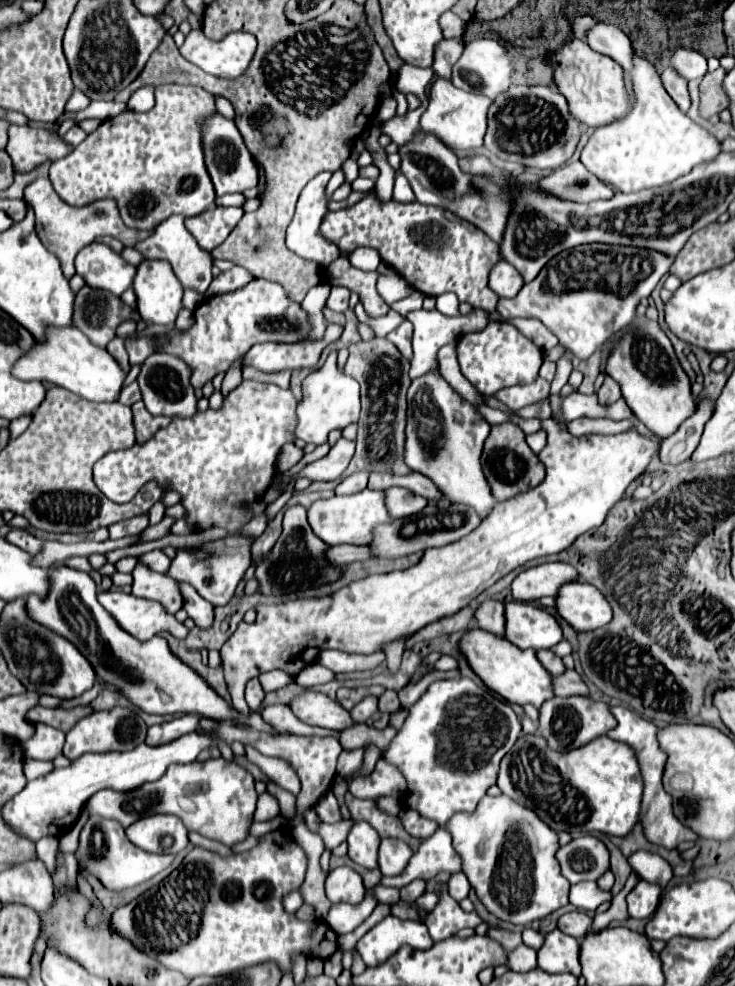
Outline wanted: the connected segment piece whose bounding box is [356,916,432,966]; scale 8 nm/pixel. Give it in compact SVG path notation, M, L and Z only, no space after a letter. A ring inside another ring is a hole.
M386 916L366 932L356 944L356 949L366 966L376 966L382 964L382 960L388 960L388 956L392 956L402 944L416 950L428 950L432 946L432 938L422 922Z

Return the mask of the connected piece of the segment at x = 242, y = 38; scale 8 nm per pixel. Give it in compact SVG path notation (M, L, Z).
M192 30L180 46L180 54L188 62L218 78L242 76L254 56L254 50L256 38L246 32L232 32L224 40L214 42L208 40L204 32Z

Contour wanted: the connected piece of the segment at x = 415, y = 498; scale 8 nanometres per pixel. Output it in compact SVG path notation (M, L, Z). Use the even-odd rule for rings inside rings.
M386 488L384 490L384 500L386 500L386 508L390 512L392 518L404 518L404 516L412 516L416 512L420 512L428 500L406 490L406 488Z

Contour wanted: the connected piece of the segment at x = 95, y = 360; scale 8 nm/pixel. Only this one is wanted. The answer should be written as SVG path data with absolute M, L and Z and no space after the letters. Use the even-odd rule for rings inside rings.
M48 326L46 330L46 340L36 342L32 352L26 352L14 364L12 374L20 380L54 382L92 402L116 402L126 374L120 372L120 366L116 366L116 360L112 360L108 350L92 346L90 340L78 328Z

